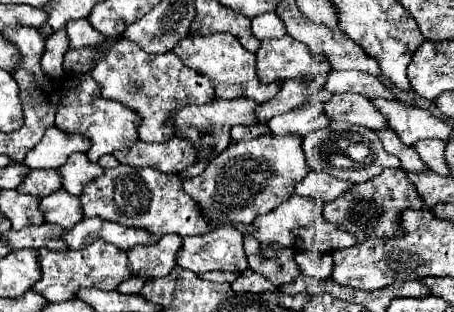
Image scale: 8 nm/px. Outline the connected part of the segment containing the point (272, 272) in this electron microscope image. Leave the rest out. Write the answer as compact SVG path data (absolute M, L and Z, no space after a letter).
M246 238L244 250L248 256L248 266L254 272L270 278L270 282L274 282L276 288L280 288L286 282L292 282L294 276L298 276L298 266L294 262L294 250L290 250L290 248L280 252L278 258L264 260L262 256L258 256L258 242L254 238Z

